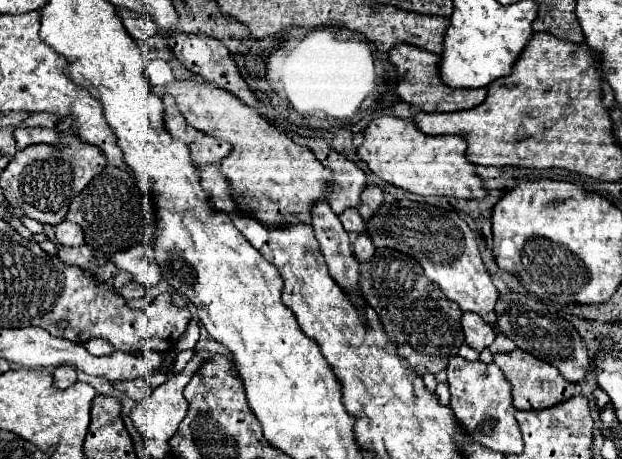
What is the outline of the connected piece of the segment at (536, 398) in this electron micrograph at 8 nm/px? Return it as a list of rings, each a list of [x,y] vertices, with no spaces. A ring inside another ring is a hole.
[[[512,350],[512,352],[500,352],[494,354],[494,364],[508,374],[508,380],[512,384],[512,398],[514,398],[514,408],[516,410],[540,410],[540,408],[550,408],[554,404],[560,404],[568,398],[574,396],[576,388],[572,382],[564,380],[564,376],[550,366],[544,360],[534,358],[532,354],[526,354],[524,350]]]

